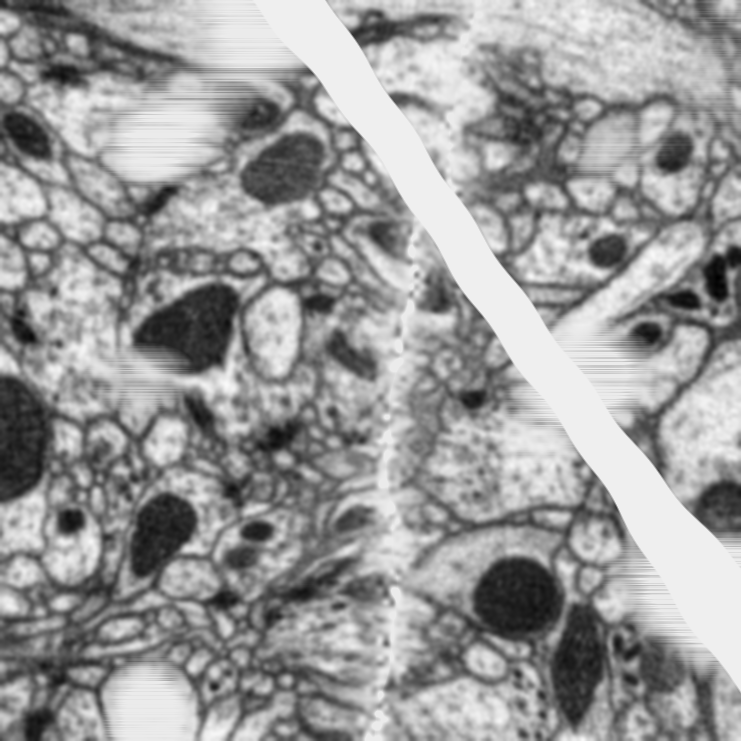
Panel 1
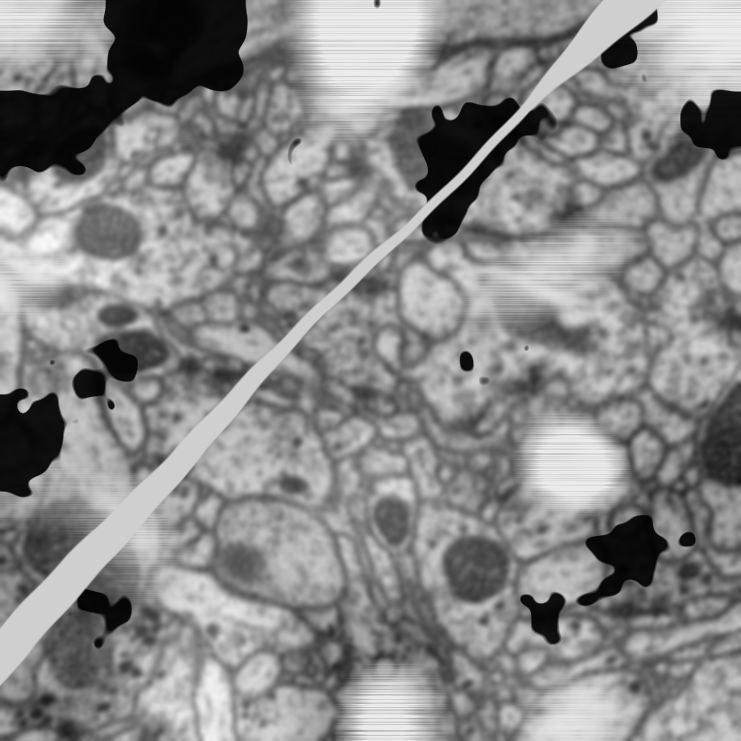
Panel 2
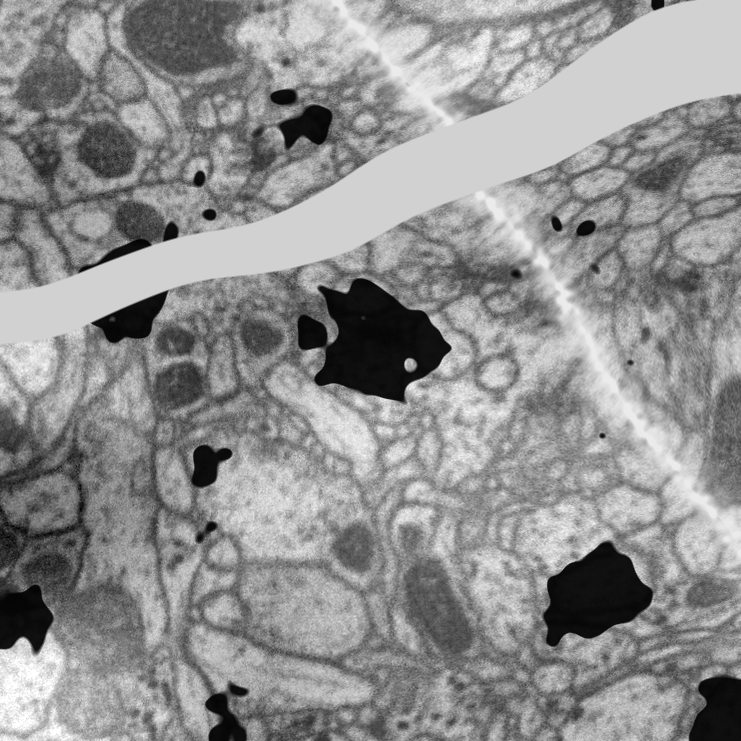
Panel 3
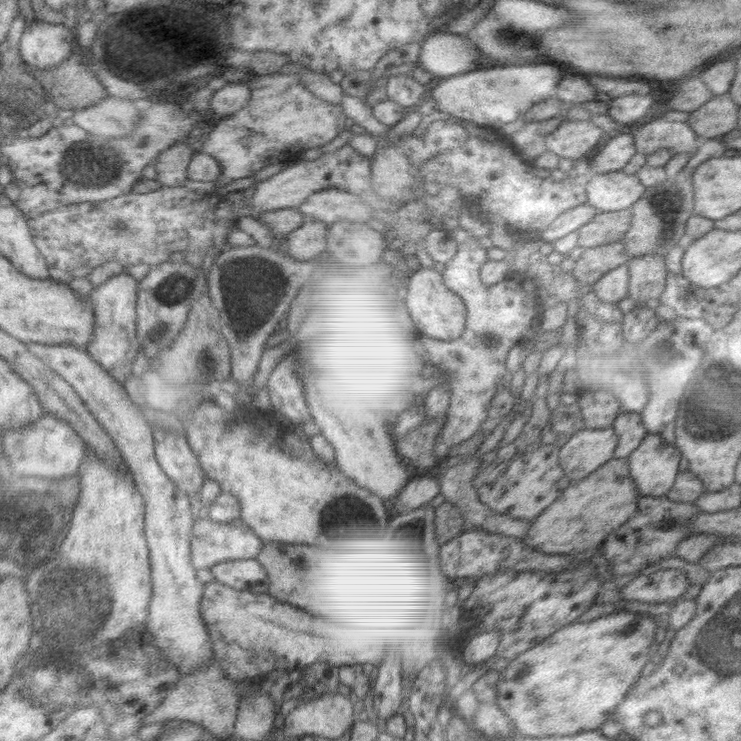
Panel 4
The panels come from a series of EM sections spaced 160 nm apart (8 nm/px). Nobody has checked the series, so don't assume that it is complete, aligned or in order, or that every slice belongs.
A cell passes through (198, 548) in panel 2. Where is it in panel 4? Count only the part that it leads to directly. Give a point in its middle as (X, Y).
(246, 575)

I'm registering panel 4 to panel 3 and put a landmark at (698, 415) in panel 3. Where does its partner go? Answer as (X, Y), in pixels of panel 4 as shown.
(679, 376)

